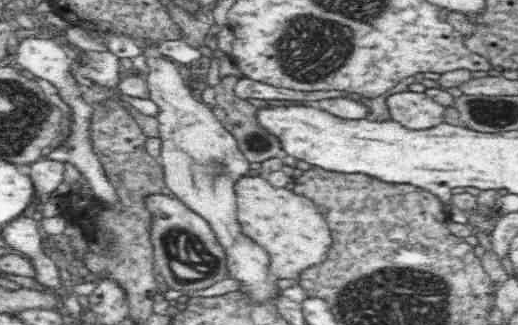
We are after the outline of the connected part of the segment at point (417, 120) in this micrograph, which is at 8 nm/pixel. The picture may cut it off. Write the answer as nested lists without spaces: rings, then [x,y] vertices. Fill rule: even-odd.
[[[409,90],[396,92],[386,98],[384,106],[388,108],[391,120],[399,122],[412,130],[424,130],[444,123],[445,107],[425,93]]]

